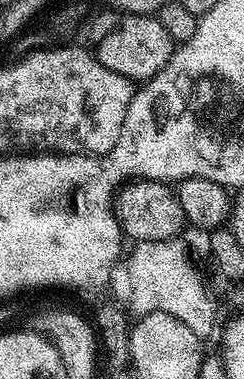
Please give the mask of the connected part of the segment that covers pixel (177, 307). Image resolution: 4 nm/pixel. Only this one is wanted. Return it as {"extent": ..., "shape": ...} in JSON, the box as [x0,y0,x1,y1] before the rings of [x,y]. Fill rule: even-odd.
{"extent":[129,240,216,339],"shape":[[[182,240],[140,242],[129,253],[133,257],[134,294],[137,294],[137,306],[132,312],[138,316],[154,311],[168,312],[187,324],[199,338],[207,339],[214,330],[216,320],[214,302],[195,268],[190,265]]]}

